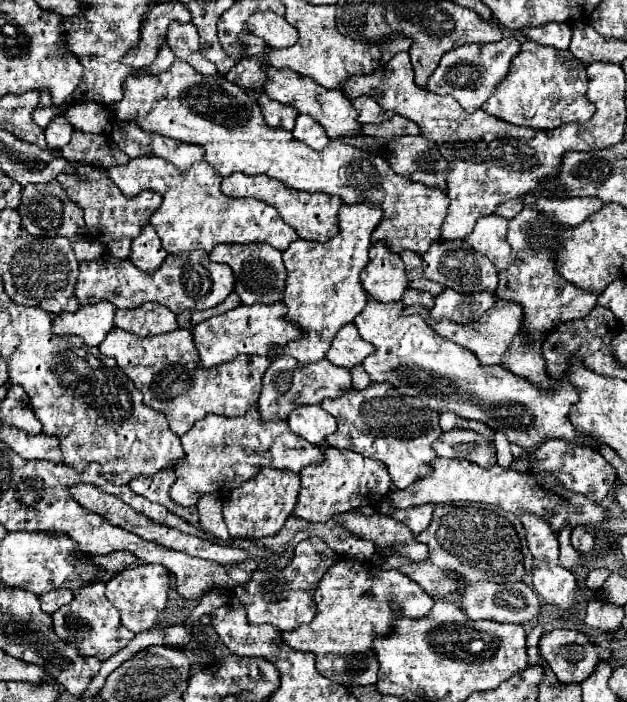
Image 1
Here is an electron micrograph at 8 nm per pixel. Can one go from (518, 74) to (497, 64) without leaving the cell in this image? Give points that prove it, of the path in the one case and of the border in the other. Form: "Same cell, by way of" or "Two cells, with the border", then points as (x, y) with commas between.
Two cells, with the border (481, 108), (483, 103), (493, 94), (494, 88), (497, 88), (497, 85), (509, 73), (511, 61), (519, 54), (522, 44)

